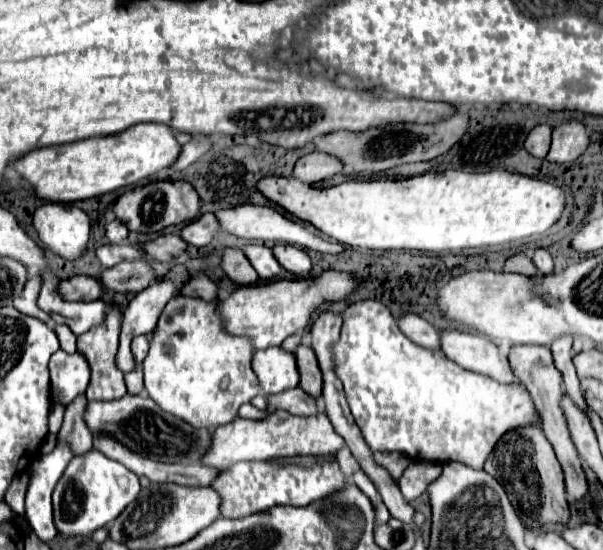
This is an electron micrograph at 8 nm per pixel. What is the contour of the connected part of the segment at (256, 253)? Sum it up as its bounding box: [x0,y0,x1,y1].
[245,244,281,282]

